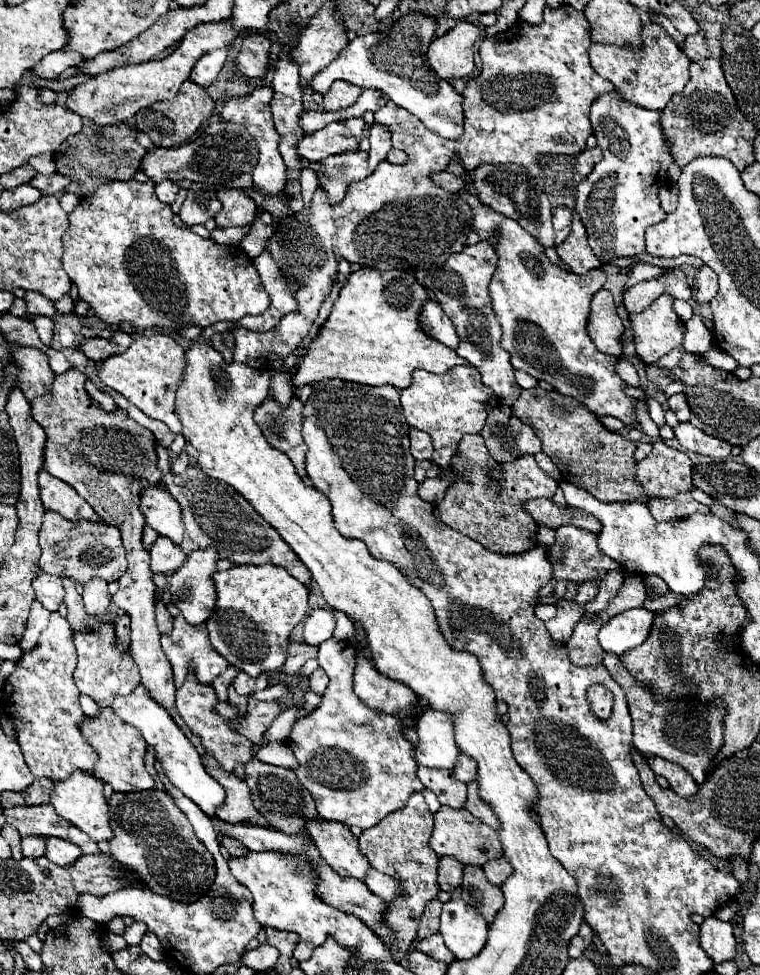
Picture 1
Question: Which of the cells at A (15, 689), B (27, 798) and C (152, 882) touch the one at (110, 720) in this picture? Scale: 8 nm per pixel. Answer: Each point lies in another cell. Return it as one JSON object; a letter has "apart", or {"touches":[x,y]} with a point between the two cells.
{"A":{"touches":[88,743]},"B":"apart","C":{"touches":[134,790]}}

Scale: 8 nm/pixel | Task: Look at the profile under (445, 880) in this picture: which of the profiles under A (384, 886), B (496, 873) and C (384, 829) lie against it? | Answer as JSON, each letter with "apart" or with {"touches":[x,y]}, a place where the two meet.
{"A":"apart","B":"apart","C":{"touches":[437,873]}}

